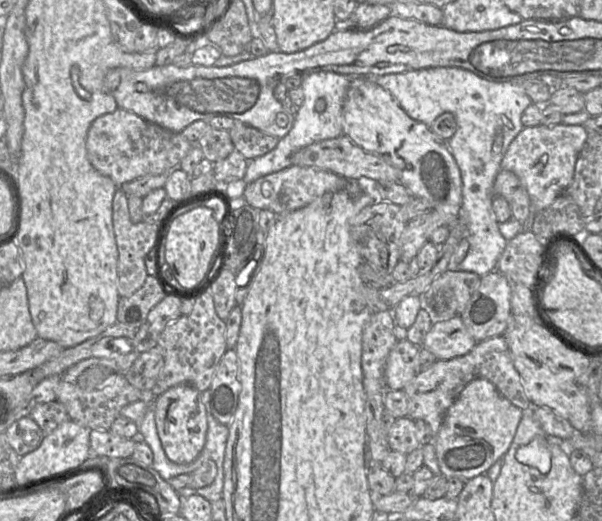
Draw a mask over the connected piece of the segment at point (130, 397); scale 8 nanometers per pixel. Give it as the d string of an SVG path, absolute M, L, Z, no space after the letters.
M133 350L119 356L92 357L78 362L61 375L56 400L65 406L69 418L78 424L90 430L110 430L124 406L139 400L152 403L156 398L151 396L151 391L139 390L126 379L128 370L139 355Z

